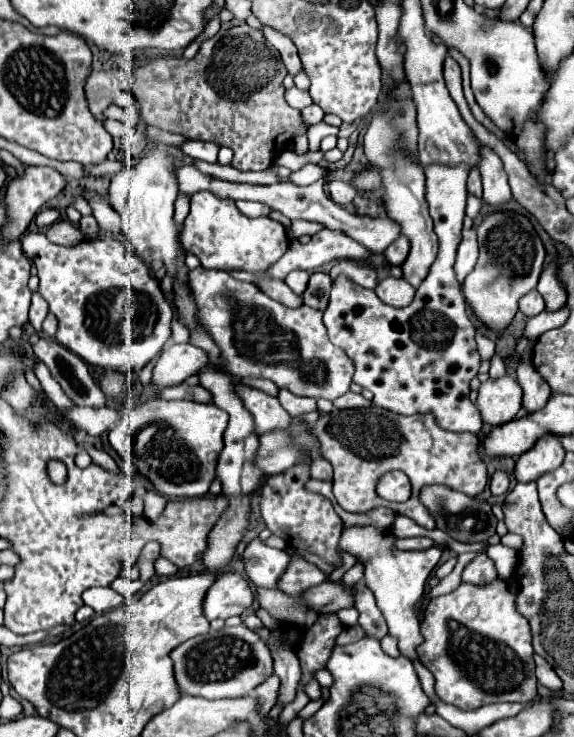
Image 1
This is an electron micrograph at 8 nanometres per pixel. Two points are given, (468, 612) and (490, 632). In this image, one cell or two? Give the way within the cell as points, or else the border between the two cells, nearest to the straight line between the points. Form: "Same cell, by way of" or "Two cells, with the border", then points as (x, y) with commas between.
Same cell, by way of (470, 624)

